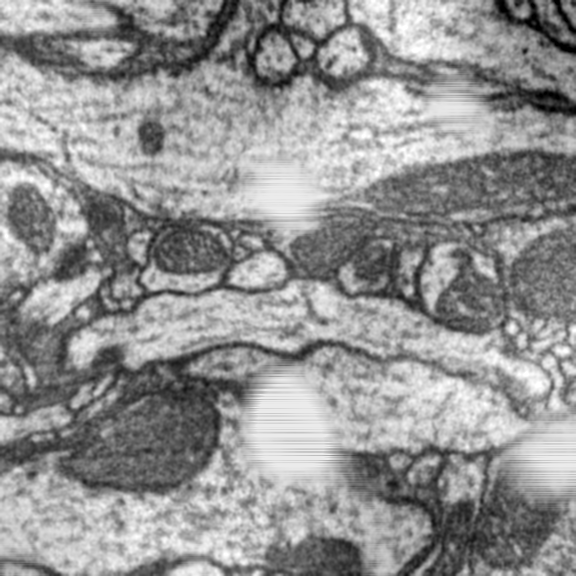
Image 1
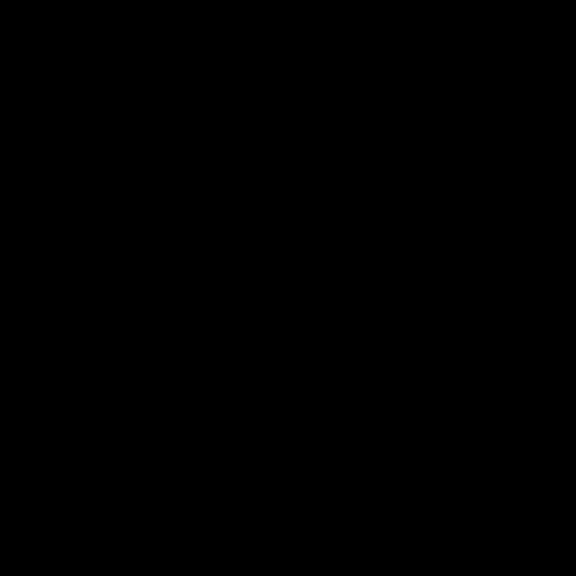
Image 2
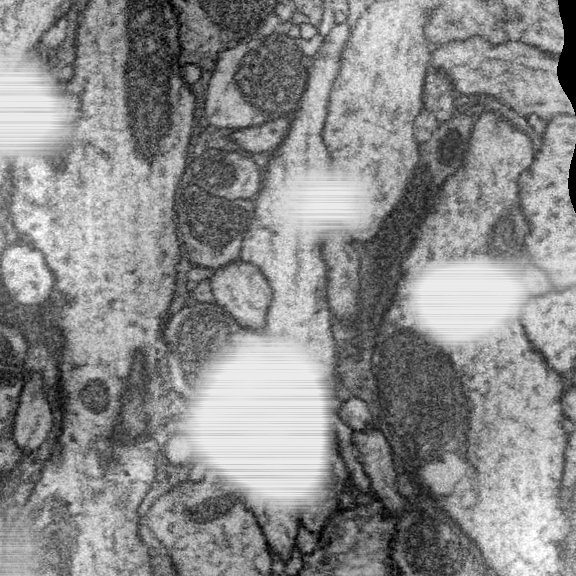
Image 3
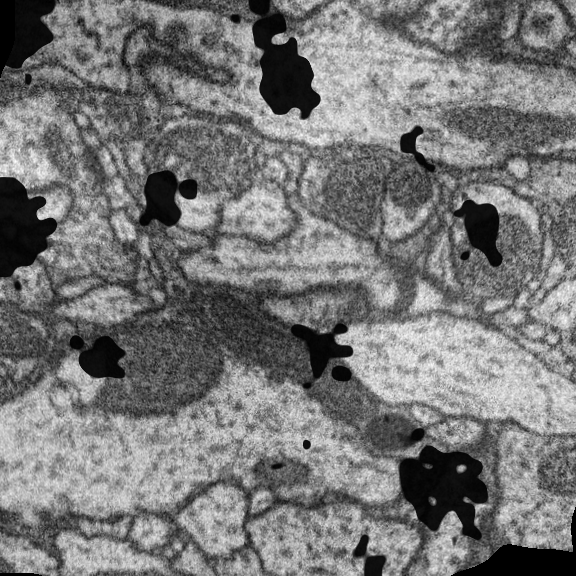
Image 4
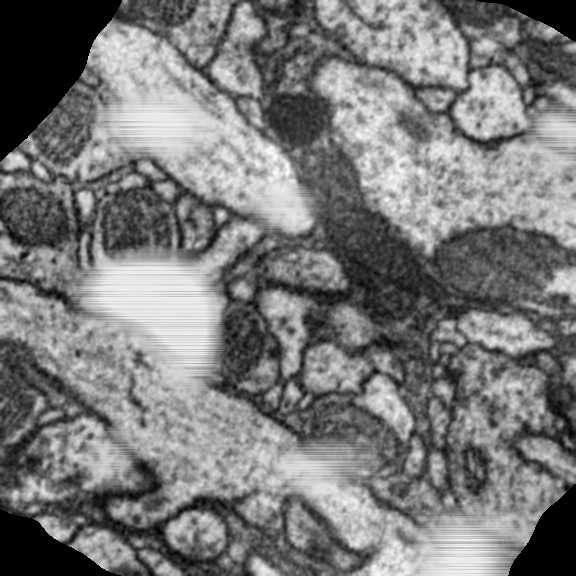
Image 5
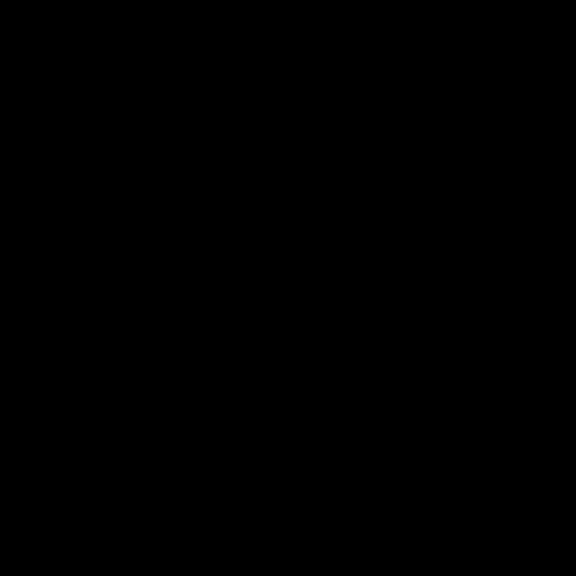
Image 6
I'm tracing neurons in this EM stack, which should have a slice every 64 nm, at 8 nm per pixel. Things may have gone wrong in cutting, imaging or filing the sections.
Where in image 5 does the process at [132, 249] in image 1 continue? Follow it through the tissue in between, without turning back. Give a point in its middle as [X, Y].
[413, 464]

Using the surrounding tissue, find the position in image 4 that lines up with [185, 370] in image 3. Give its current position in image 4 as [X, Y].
[192, 134]

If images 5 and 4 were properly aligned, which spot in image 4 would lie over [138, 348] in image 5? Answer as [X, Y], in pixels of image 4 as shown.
[449, 145]

